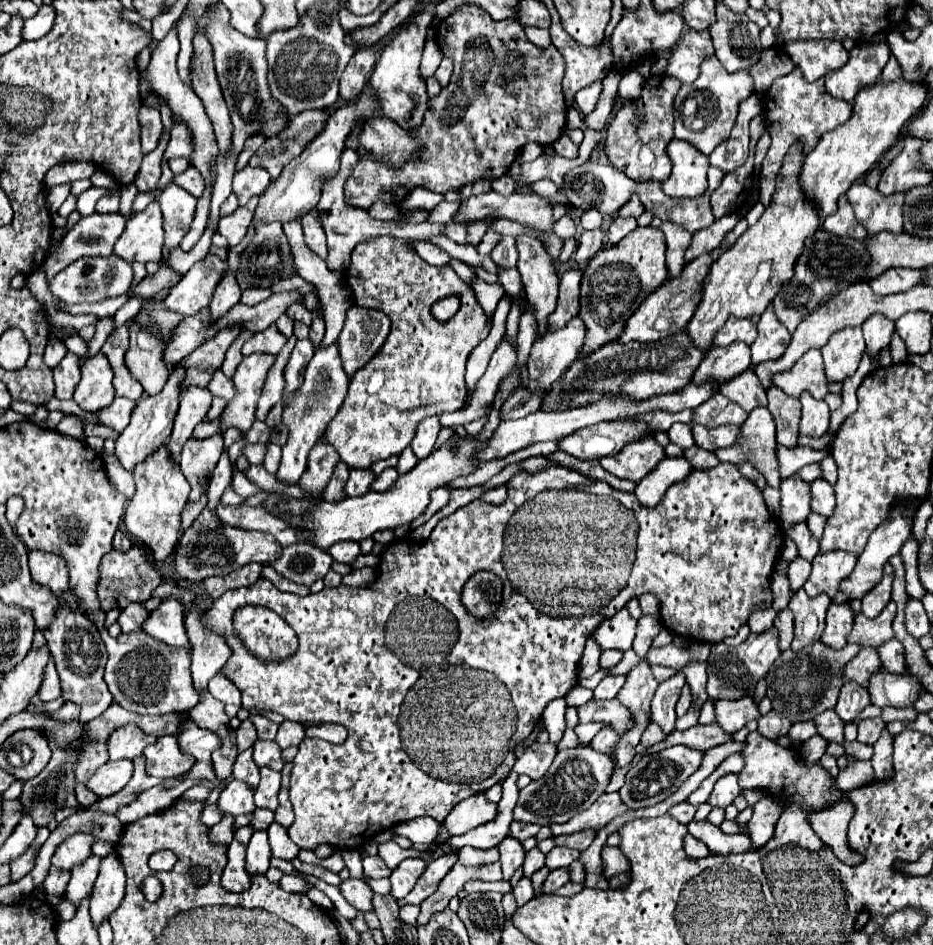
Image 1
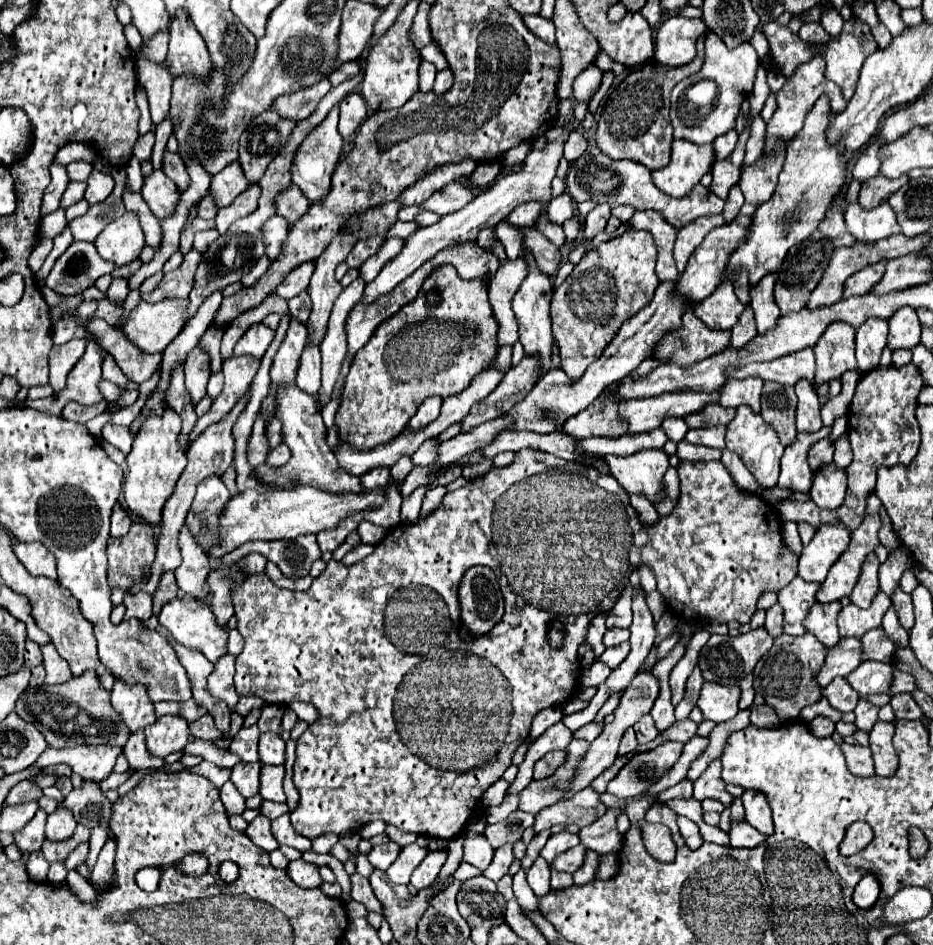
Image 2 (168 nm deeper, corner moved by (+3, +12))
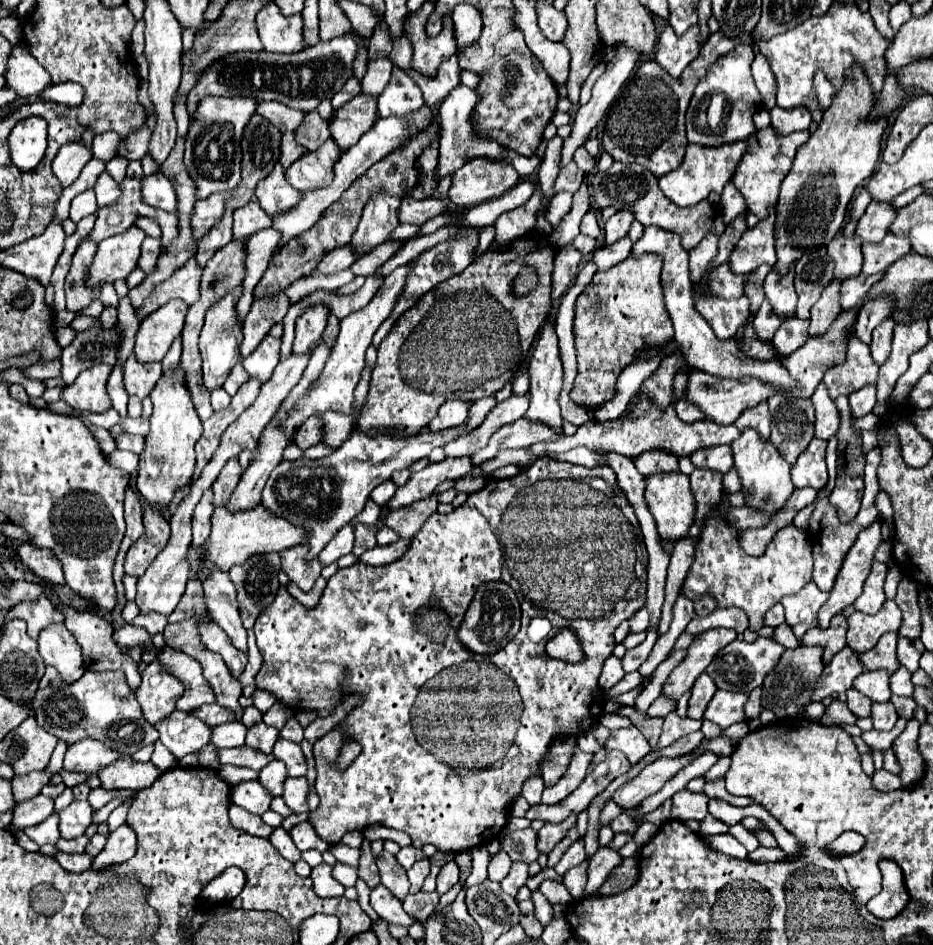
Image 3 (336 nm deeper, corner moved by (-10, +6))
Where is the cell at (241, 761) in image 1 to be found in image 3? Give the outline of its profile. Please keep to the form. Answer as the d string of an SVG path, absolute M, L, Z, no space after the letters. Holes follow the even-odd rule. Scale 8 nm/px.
M260 721L260 723L256 723L254 727L248 729L246 745L260 749L264 753L272 753L272 747L278 739L280 739L280 731L274 729L274 727L268 727L264 721Z

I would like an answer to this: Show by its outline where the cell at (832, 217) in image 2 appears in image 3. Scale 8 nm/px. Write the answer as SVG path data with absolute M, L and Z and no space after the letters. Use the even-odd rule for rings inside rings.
M838 233L828 243L828 255L834 261L834 279L842 281L862 271L862 241L858 237L844 237Z

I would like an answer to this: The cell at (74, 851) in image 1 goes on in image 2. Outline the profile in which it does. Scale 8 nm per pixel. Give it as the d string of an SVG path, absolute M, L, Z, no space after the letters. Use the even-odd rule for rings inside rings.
M59 805L55 809L55 813L51 813L47 819L45 837L51 841L67 841L69 837L73 837L75 827L77 827L77 823L75 823L71 811L67 811L63 805Z

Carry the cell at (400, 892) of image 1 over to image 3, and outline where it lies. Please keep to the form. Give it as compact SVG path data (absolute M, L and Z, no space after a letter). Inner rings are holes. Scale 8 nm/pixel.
M422 859L422 861L416 861L412 865L412 869L408 871L408 879L410 879L410 893L418 893L422 889L422 883L426 879L426 875L430 873L430 861L428 859Z

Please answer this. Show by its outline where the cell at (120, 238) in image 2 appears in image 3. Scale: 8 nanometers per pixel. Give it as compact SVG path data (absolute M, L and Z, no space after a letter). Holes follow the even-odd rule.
M132 225L124 233L112 235L98 245L98 253L94 255L88 267L88 287L98 287L102 283L114 283L118 279L126 279L138 265L140 245L146 233Z

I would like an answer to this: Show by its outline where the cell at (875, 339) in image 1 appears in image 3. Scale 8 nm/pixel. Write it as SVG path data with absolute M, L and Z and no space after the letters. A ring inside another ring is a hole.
M884 319L884 321L874 329L870 351L872 351L872 359L874 359L878 365L882 365L882 363L888 359L888 355L890 355L894 325L896 325L896 323L894 323L892 319Z

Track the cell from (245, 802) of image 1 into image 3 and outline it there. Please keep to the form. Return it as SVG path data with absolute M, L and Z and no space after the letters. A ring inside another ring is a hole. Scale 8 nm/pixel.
M274 759L272 763L268 763L262 771L260 771L260 783L272 793L272 795L282 795L284 791L284 779L288 777L288 771L284 767L284 763L280 763L278 759Z

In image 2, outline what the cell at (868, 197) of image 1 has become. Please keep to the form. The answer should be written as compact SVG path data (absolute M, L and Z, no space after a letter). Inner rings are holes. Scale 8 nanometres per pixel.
M857 201L847 203L845 223L847 223L849 233L855 235L855 239L863 243L879 241L901 231L895 211L891 209L889 201L881 201L877 209L863 209Z

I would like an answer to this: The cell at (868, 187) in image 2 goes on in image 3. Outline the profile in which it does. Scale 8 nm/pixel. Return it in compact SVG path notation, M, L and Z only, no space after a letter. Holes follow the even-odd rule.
M872 201L866 213L858 221L856 237L860 237L866 243L880 243L888 233L888 227L892 225L894 217L896 217L896 209L890 203Z

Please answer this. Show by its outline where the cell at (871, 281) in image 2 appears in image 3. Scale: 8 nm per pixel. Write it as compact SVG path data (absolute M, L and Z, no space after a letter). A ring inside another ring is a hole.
M856 275L856 279L846 279L840 285L840 307L842 311L852 309L868 291L870 287L876 283L876 279L880 279L880 275Z

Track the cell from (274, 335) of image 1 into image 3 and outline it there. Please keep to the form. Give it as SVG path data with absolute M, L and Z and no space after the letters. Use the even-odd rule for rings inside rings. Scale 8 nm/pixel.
M266 335L264 341L256 347L256 351L242 361L242 365L250 373L250 377L264 383L276 369L278 361L280 361L280 339Z

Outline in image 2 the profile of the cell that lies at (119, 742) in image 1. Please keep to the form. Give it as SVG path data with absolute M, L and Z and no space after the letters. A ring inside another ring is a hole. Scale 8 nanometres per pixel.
M115 681L113 691L111 691L111 705L121 715L129 733L135 733L157 721L153 703L147 697L147 691L143 689L143 685L129 687L121 681Z

